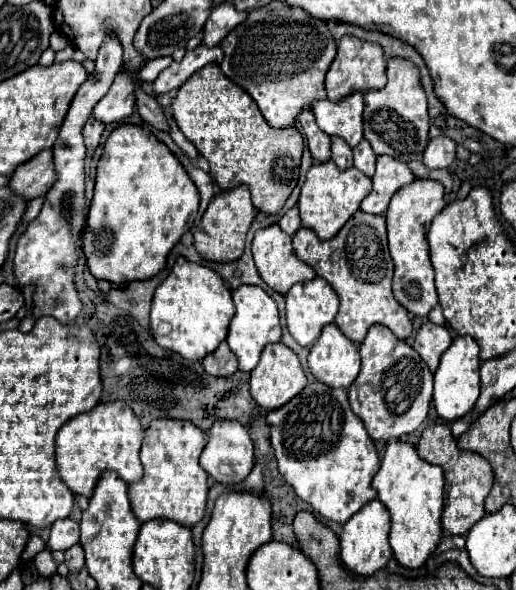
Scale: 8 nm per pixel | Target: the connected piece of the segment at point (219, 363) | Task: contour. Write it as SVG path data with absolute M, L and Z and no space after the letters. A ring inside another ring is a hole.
M221 342L219 348L211 354L207 354L201 362L203 362L205 372L211 376L231 376L239 370L237 356L231 352L227 342Z

